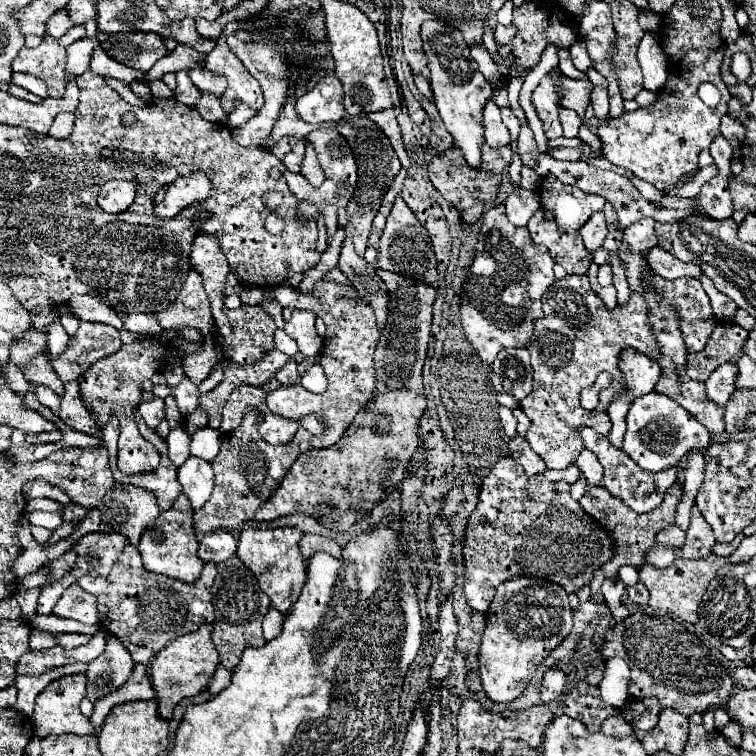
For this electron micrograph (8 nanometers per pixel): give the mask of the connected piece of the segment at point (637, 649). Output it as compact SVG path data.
M642 611L618 621L602 635L600 657L622 657L632 671L630 695L644 699L656 697L662 709L674 709L682 715L712 711L728 699L734 681L726 667L718 661L718 651L706 639L706 631L676 631L676 617L646 615Z

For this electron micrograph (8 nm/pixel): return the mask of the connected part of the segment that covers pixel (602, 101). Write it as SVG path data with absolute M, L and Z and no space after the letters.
M594 87L594 91L592 91L592 109L594 109L596 119L606 119L608 95L606 95L604 87Z

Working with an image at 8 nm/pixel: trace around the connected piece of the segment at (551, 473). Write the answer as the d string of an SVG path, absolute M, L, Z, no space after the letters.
M572 465L572 467L562 470L546 469L544 476L549 481L568 481L568 483L576 483L576 481L578 481L578 477L580 477L580 471Z

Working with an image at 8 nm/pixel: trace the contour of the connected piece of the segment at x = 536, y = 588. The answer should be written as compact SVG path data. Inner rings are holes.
M514 577L502 583L496 591L494 601L486 613L486 627L482 635L482 645L478 651L478 671L482 679L482 687L490 701L508 703L524 693L528 683L532 681L536 667L560 645L572 631L572 609L568 605L568 595L560 591L556 583L546 583L546 579L530 579L530 577Z

